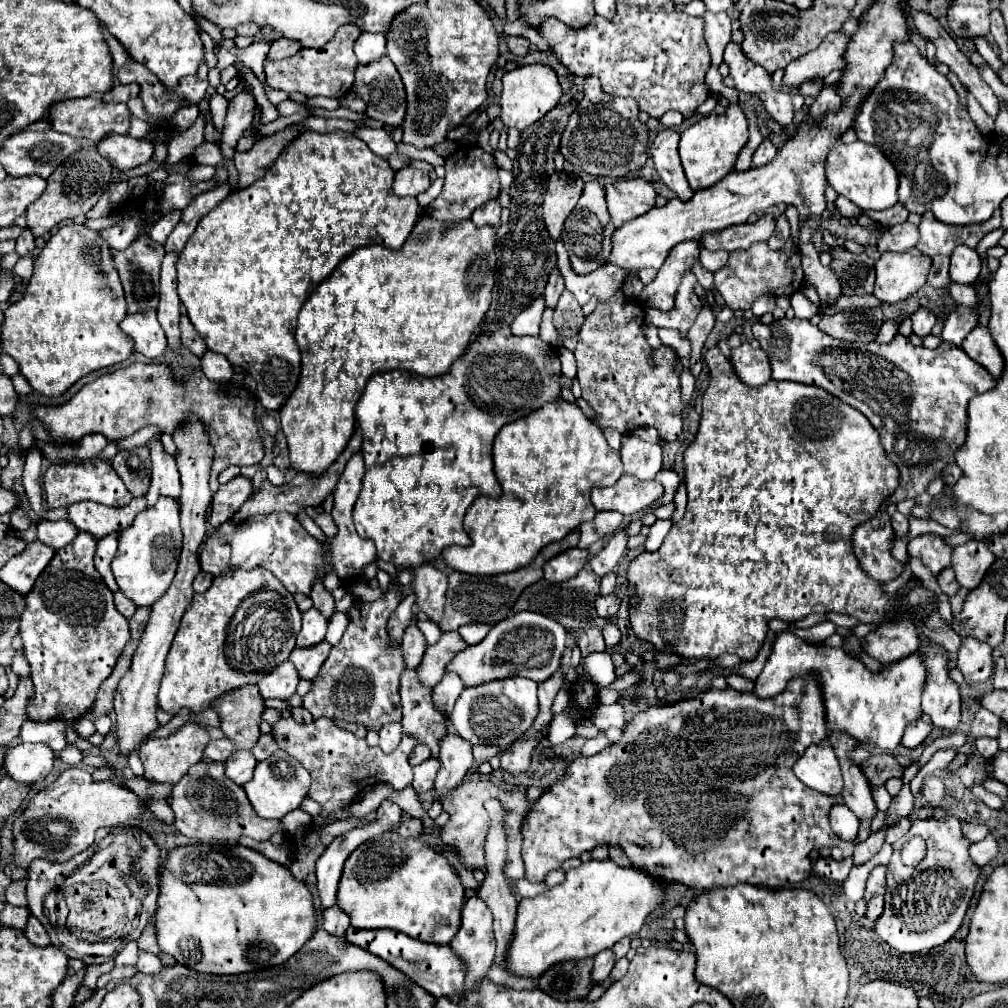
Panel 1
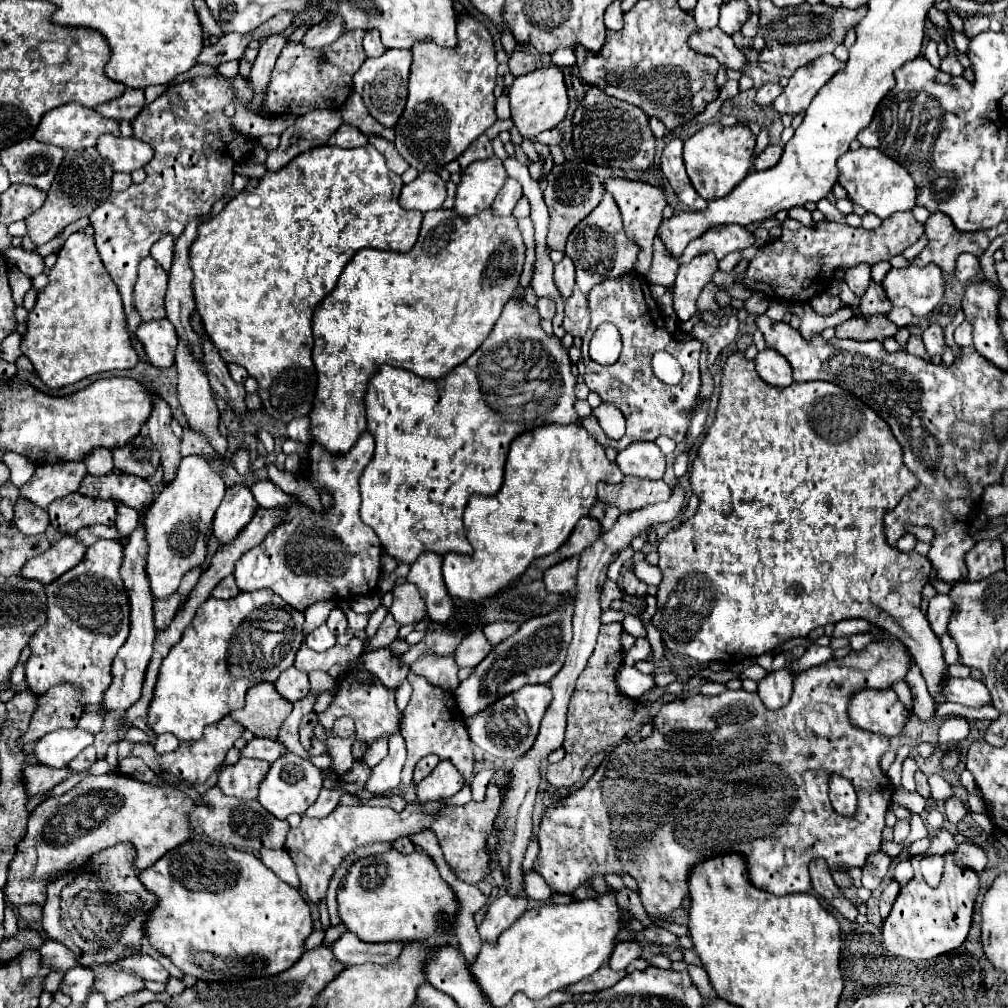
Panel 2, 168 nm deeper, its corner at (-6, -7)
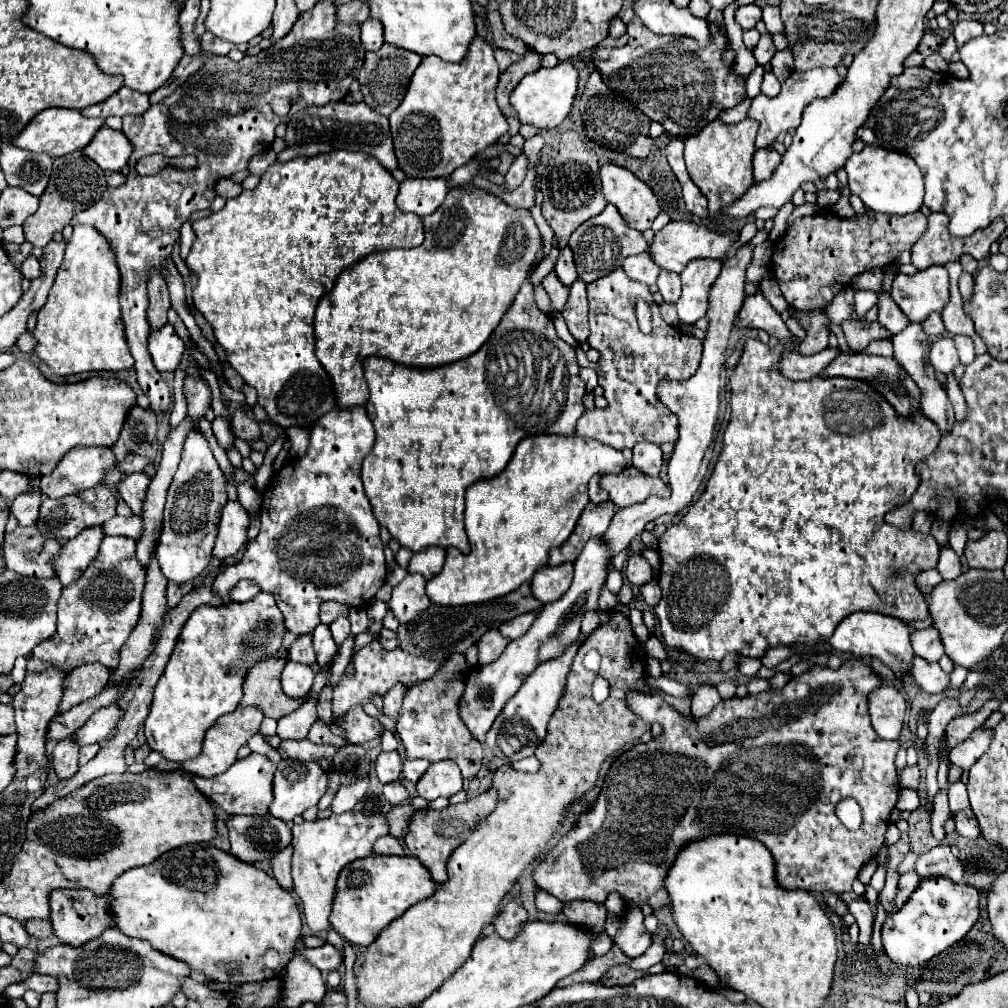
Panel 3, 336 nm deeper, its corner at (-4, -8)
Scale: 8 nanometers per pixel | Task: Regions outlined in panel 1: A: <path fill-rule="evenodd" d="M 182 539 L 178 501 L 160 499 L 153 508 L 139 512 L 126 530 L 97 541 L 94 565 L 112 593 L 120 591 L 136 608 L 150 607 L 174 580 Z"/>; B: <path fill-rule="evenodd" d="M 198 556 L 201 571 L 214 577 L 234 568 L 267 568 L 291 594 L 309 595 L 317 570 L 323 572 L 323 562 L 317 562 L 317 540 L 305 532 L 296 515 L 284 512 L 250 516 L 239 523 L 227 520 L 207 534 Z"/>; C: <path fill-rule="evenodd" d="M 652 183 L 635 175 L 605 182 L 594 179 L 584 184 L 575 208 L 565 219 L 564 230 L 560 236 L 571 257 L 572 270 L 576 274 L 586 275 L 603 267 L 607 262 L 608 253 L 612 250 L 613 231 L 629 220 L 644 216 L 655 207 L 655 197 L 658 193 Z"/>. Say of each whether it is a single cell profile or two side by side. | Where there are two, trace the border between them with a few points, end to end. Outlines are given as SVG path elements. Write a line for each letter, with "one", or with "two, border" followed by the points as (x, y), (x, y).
A: two, border (118, 533), (114, 555), (111, 558), (109, 567), (119, 590)
B: one
C: two, border (603, 182), (605, 205), (611, 223), (615, 228)

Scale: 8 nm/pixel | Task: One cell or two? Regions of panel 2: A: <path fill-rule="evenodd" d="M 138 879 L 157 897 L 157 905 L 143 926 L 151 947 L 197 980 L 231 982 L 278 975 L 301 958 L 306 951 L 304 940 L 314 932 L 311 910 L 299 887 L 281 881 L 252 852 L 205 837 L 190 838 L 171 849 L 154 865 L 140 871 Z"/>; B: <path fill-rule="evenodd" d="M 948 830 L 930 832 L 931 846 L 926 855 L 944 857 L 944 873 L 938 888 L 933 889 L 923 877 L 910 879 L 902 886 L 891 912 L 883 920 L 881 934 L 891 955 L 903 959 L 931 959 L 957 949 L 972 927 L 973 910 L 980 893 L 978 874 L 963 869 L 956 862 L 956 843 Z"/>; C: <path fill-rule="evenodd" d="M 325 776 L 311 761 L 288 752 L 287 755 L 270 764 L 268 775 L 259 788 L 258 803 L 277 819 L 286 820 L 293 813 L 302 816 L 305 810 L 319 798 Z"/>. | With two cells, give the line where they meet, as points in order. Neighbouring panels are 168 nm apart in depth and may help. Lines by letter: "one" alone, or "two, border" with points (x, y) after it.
A: one
B: one
C: one

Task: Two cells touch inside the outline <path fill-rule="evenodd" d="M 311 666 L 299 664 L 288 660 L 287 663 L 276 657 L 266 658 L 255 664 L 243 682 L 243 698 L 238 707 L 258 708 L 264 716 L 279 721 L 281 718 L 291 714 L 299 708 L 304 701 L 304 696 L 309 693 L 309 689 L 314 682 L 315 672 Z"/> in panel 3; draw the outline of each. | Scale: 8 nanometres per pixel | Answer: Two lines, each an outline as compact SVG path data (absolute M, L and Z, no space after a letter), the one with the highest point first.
M276 657L255 664L243 682L243 698L238 707L258 708L264 716L279 721L299 708L304 699L289 698L280 684L286 662Z
M288 660L281 671L280 684L283 692L293 699L304 699L314 682L315 672L311 666Z

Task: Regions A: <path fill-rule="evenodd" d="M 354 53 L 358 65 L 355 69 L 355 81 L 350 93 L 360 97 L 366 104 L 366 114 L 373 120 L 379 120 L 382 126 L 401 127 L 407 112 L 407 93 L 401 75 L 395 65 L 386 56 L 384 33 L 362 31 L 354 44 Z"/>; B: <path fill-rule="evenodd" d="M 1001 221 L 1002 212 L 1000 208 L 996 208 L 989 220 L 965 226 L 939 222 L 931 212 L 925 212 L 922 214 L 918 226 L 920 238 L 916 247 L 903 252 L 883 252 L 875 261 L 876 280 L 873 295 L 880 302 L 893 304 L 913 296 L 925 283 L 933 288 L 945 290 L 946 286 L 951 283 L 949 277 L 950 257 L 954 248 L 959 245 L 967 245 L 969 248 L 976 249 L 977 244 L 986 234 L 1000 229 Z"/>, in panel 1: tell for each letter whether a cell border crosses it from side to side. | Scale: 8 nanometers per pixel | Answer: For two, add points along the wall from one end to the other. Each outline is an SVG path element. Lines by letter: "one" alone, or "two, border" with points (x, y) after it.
A: two, border (385, 55), (368, 63), (358, 65)
B: two, border (916, 246), (931, 261), (926, 282)

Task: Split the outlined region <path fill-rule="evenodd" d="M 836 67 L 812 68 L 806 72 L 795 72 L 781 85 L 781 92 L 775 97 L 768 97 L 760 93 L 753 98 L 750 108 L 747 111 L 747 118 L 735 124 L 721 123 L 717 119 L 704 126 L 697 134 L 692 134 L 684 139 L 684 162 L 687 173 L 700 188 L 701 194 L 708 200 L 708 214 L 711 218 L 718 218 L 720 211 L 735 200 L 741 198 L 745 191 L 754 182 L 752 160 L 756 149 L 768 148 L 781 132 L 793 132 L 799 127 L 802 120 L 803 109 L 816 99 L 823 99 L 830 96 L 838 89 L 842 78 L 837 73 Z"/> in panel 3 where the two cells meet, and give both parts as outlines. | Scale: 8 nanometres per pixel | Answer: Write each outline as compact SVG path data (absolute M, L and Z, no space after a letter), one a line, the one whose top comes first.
M836 67L812 68L806 72L795 72L781 85L781 92L775 97L768 97L760 93L753 98L747 117L759 123L755 139L756 149L768 148L781 132L793 132L799 127L802 120L803 109L816 99L830 96L838 89L842 78L837 73Z
M745 118L735 124L721 123L717 119L704 126L697 134L684 139L684 162L687 173L708 200L708 214L718 218L720 211L741 198L754 182L752 160L759 123Z

